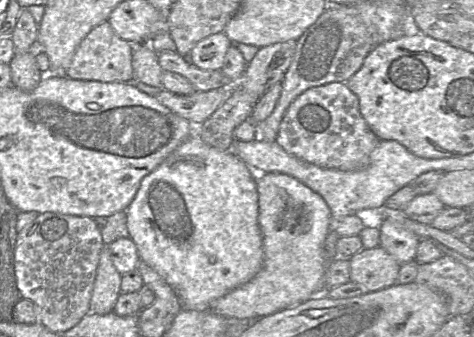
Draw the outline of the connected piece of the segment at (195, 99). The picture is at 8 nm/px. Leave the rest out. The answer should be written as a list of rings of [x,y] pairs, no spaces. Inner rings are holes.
[[[232,86],[204,92],[195,91],[190,95],[178,95],[161,89],[155,98],[196,127],[208,119],[230,97],[231,91]]]

